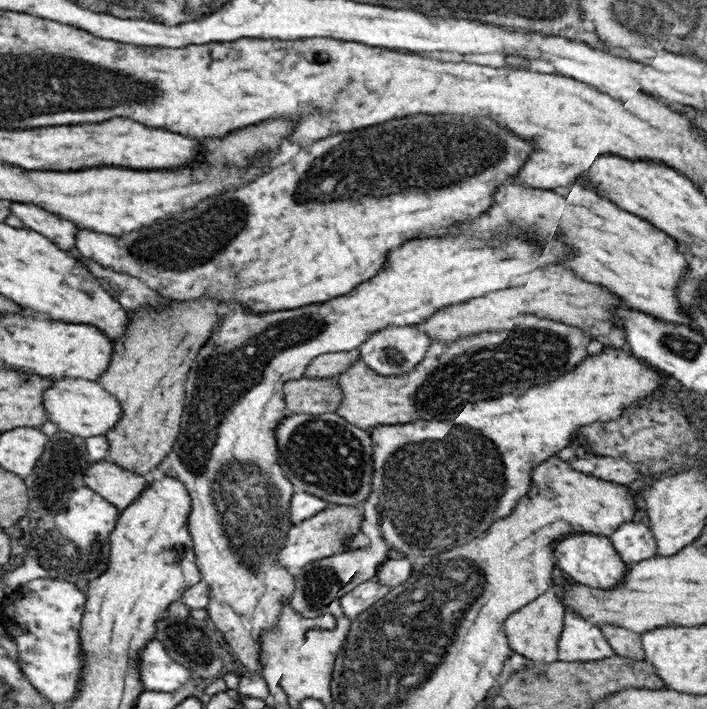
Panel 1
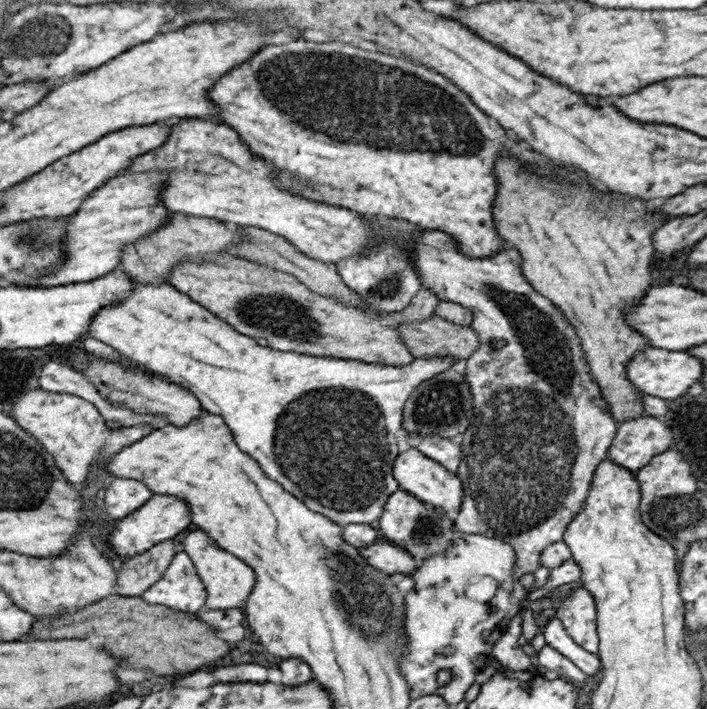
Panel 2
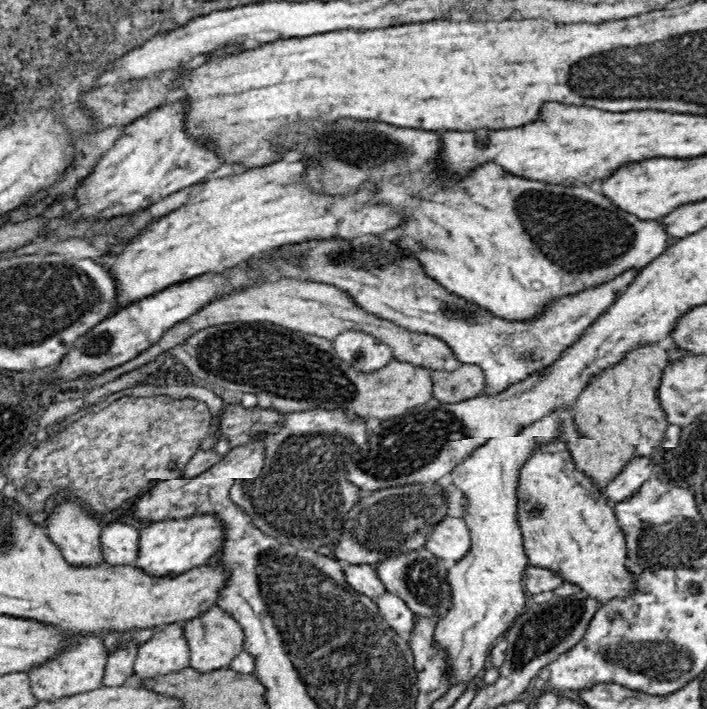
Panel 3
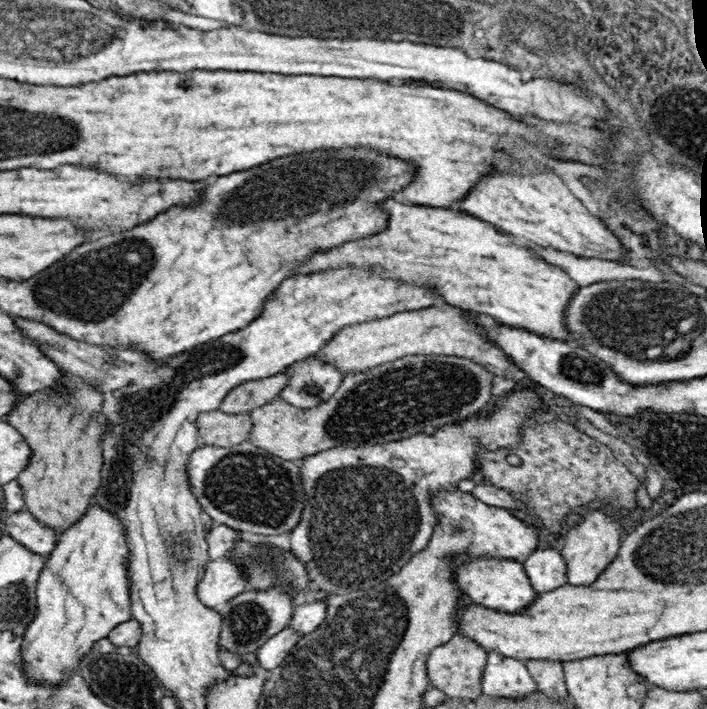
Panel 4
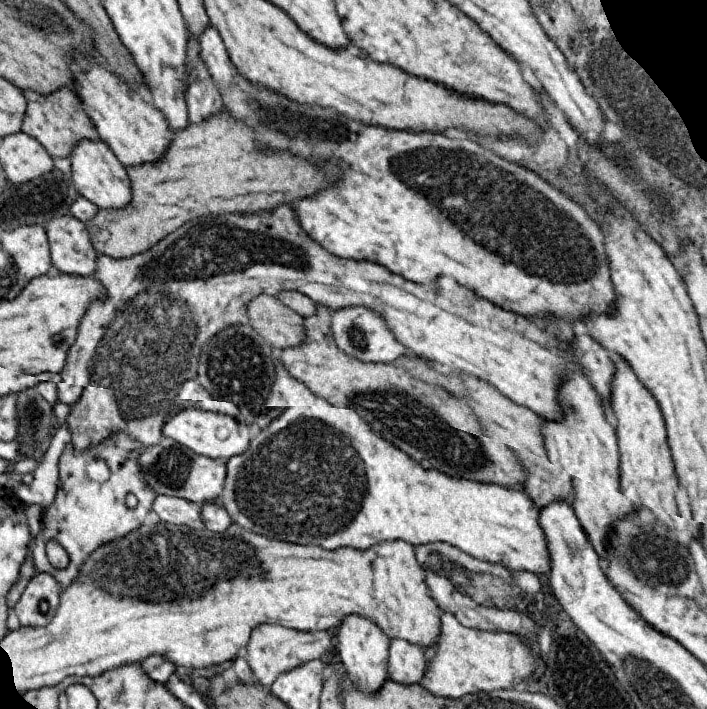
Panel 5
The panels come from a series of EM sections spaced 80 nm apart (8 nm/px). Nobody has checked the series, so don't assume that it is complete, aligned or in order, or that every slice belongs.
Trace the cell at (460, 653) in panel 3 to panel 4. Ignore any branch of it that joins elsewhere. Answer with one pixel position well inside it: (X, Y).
(151, 408)

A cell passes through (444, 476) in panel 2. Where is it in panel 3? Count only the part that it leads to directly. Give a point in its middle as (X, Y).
(450, 539)

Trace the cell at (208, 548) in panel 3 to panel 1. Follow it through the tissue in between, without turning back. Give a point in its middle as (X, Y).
(589, 559)

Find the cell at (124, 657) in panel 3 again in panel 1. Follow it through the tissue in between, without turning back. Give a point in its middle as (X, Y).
(624, 642)

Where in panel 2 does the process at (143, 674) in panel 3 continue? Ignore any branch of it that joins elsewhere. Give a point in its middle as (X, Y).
(180, 587)

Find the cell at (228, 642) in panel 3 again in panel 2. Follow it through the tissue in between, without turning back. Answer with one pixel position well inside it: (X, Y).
(228, 579)

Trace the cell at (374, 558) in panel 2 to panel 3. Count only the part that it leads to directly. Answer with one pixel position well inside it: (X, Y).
(395, 612)

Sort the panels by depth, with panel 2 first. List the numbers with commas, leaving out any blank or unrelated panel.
2, 5, 1, 4, 3

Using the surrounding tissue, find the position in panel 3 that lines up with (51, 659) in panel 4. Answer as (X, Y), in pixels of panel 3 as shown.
(612, 601)

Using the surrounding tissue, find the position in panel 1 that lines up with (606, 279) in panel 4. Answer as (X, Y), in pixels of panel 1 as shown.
(705, 254)

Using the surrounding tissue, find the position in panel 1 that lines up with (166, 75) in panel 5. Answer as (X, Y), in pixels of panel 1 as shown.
(71, 291)

